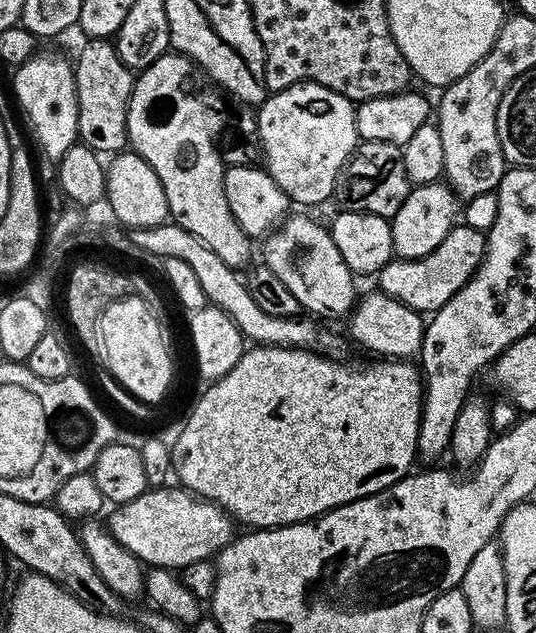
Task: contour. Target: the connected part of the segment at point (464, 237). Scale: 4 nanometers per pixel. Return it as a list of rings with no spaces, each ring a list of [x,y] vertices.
[[[464,222],[458,223],[449,231],[447,238],[443,238],[443,242],[439,242],[435,250],[431,250],[431,254],[414,260],[390,260],[387,266],[376,273],[376,287],[416,312],[435,313],[473,277],[485,258],[486,239],[486,233],[475,230]]]

